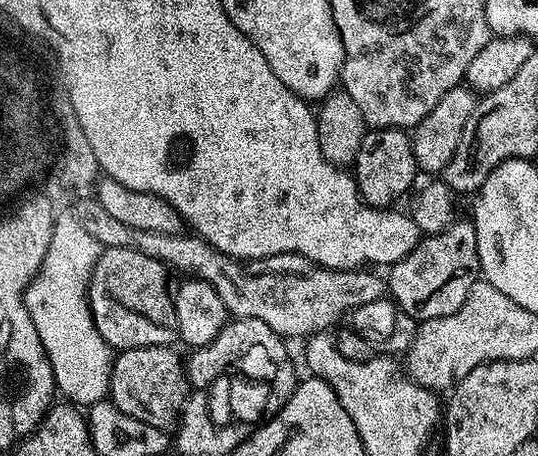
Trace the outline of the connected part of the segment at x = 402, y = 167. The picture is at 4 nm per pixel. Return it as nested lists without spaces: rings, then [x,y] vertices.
[[[375,128],[367,131],[352,165],[352,175],[365,204],[371,204],[373,208],[397,205],[394,203],[415,187],[414,179],[420,176],[411,133],[401,128]]]

